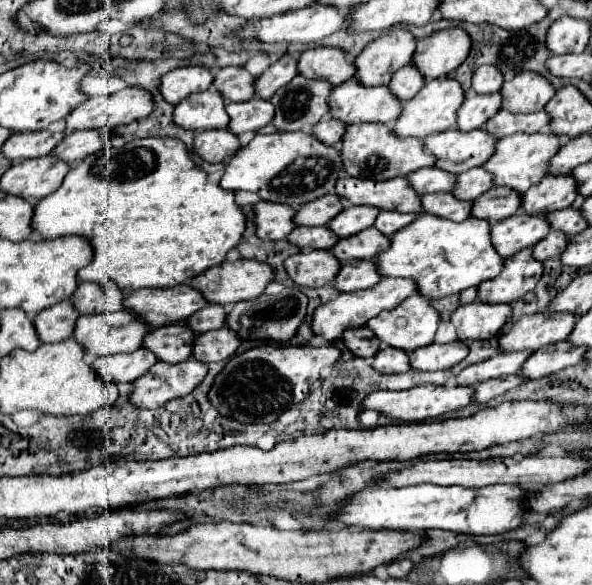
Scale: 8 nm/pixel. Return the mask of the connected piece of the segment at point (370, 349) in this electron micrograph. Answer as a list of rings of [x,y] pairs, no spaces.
[[[358,327],[358,329],[344,331],[342,339],[344,339],[344,345],[346,345],[356,357],[372,359],[372,357],[378,353],[378,349],[380,349],[380,339],[376,339],[374,331],[370,331],[368,327]]]

